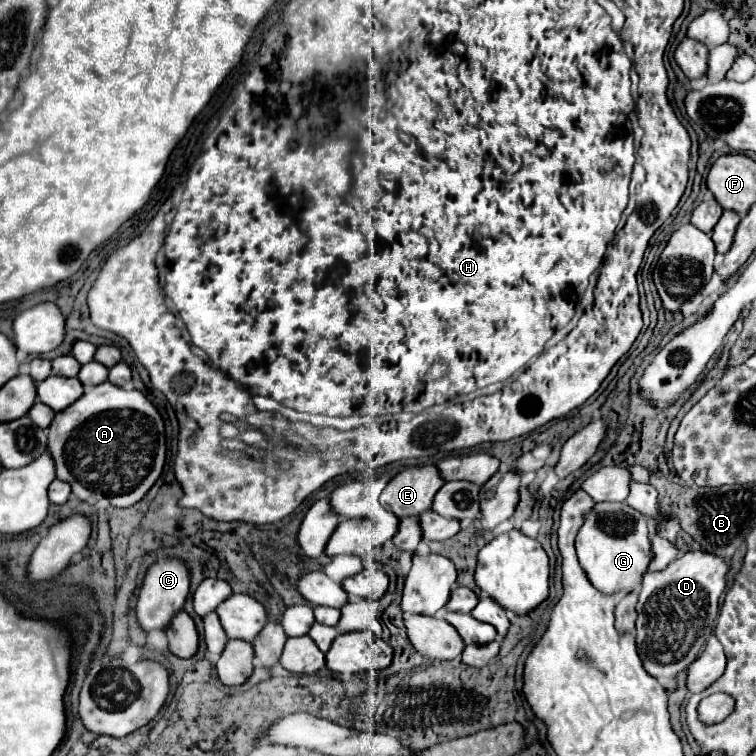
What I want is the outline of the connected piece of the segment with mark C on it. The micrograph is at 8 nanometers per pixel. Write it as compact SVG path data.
M159 558L155 560L143 578L143 586L139 590L137 598L137 620L143 626L143 630L153 630L153 628L165 628L171 622L171 616L175 616L185 598L189 594L189 568L181 558Z

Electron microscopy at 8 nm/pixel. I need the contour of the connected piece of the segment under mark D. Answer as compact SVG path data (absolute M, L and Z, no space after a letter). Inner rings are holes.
M687 552L661 572L643 576L637 602L637 652L645 670L657 680L667 680L665 690L677 690L677 676L703 650L719 614L717 598L725 590L729 564L709 552ZM673 678L673 680L669 680Z

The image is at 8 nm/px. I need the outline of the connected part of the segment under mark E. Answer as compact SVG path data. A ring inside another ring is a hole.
M435 466L407 468L389 480L379 502L399 518L419 516L431 508L433 496L441 486L443 478Z

